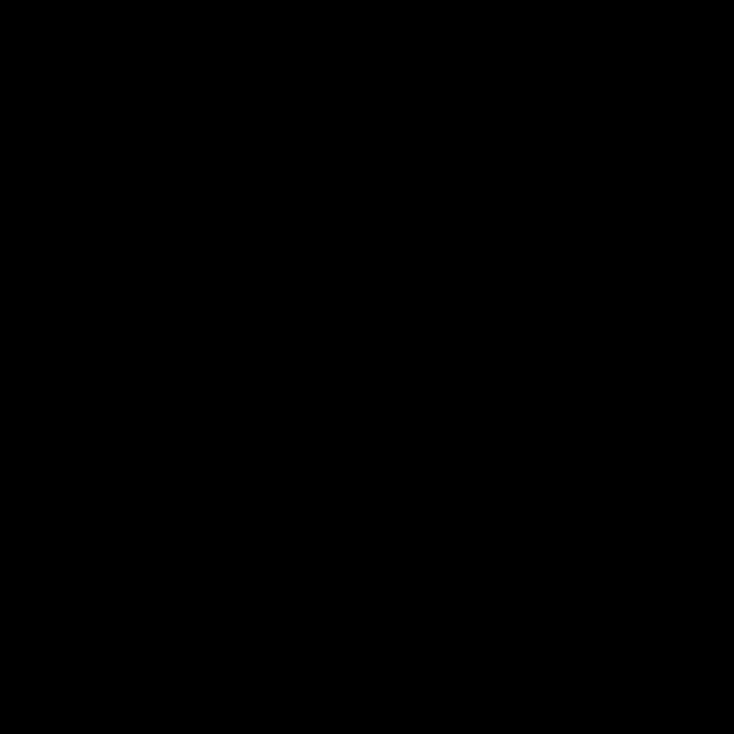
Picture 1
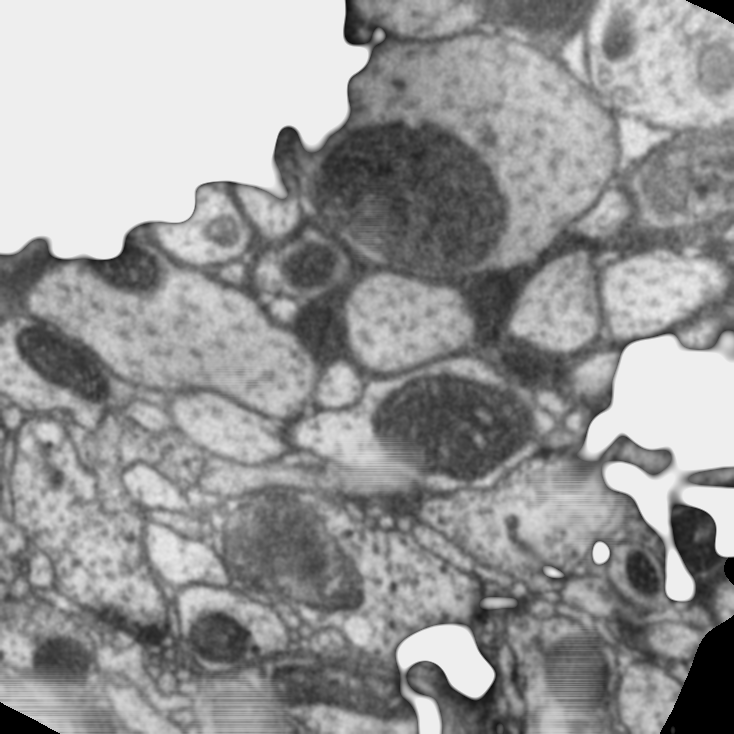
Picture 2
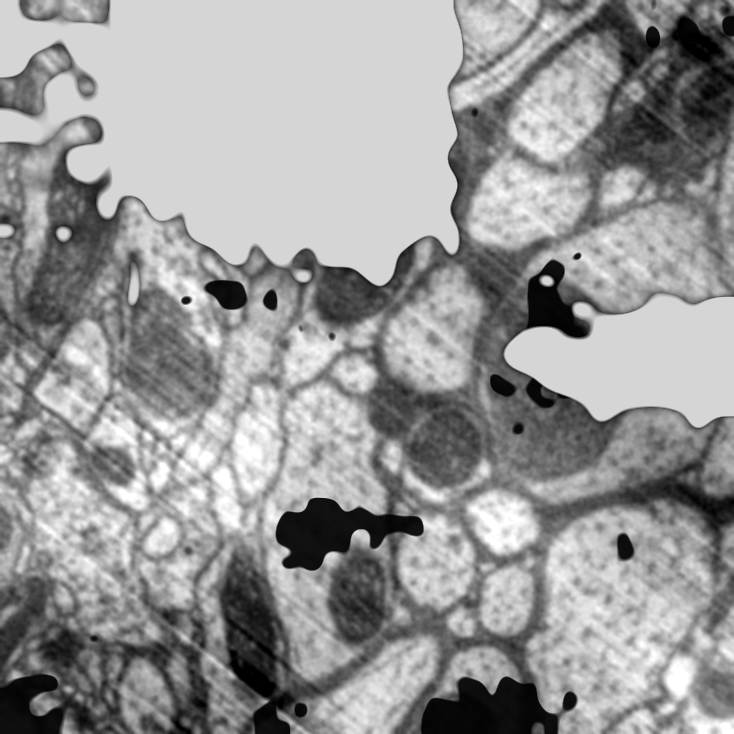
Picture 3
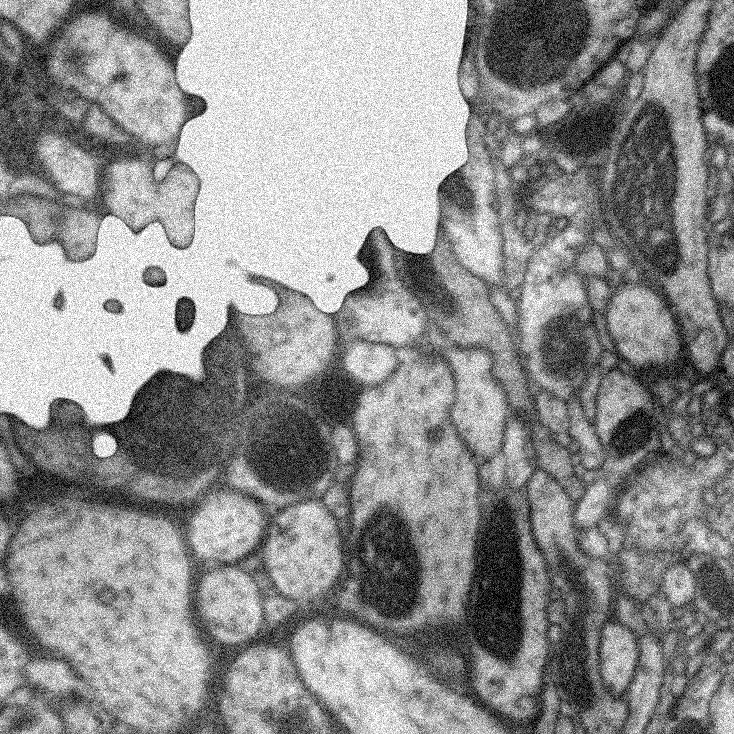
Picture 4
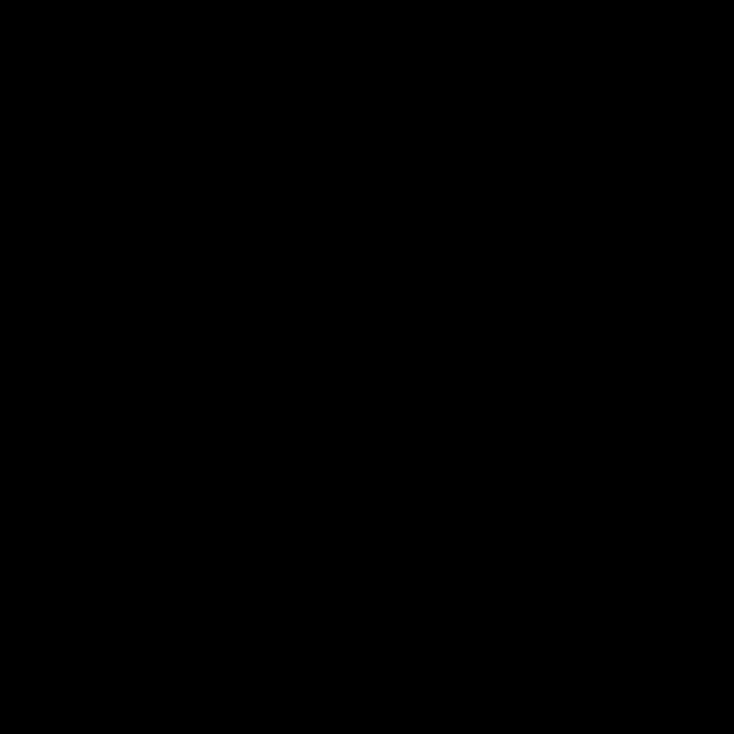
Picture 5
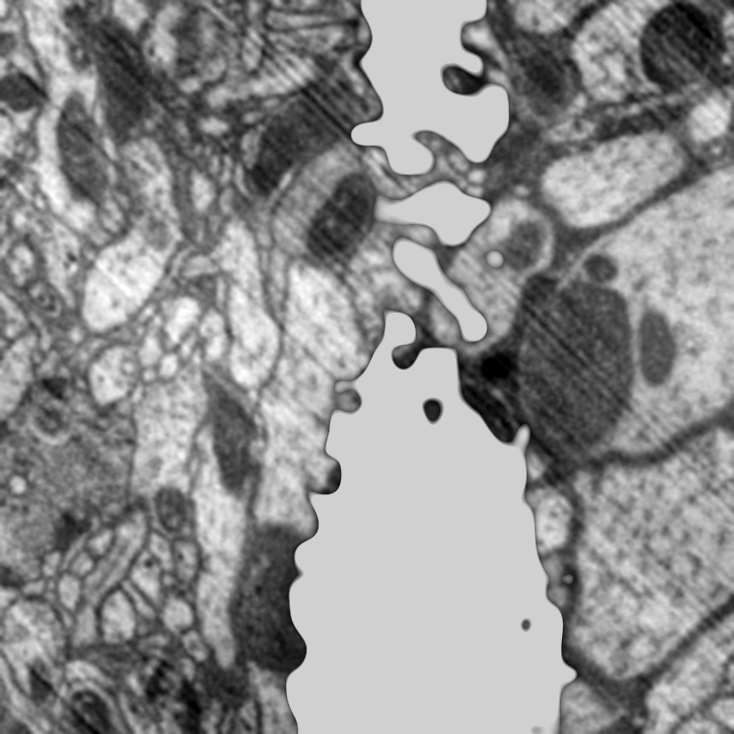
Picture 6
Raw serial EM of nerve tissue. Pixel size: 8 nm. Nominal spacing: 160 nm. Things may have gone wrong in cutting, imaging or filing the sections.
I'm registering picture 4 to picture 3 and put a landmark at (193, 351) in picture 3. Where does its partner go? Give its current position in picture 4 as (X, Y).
(539, 339)

